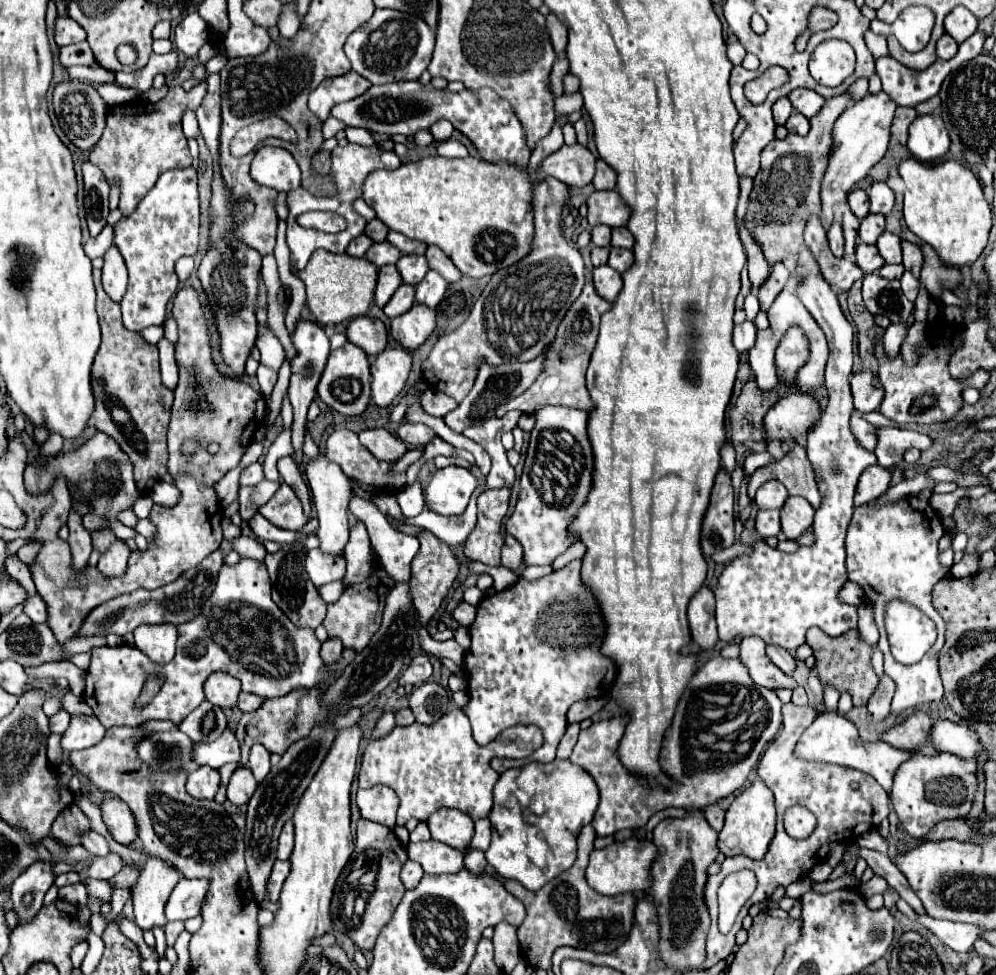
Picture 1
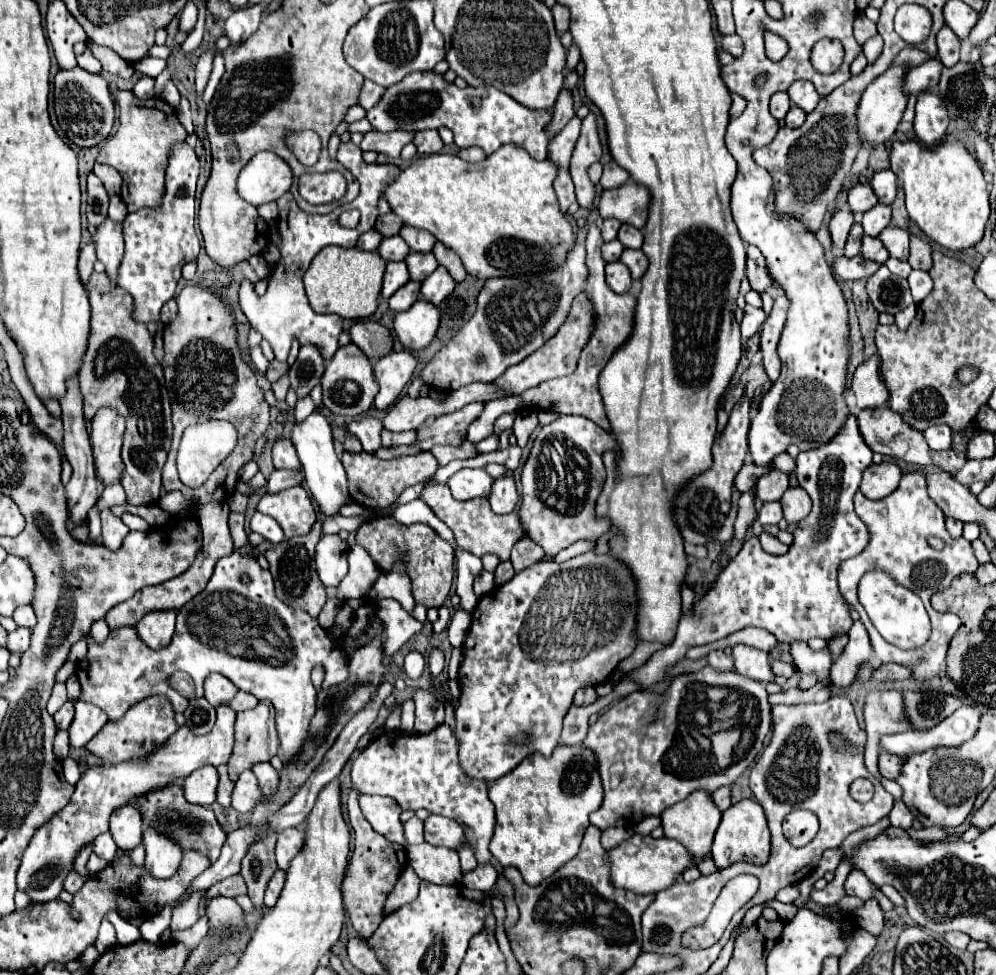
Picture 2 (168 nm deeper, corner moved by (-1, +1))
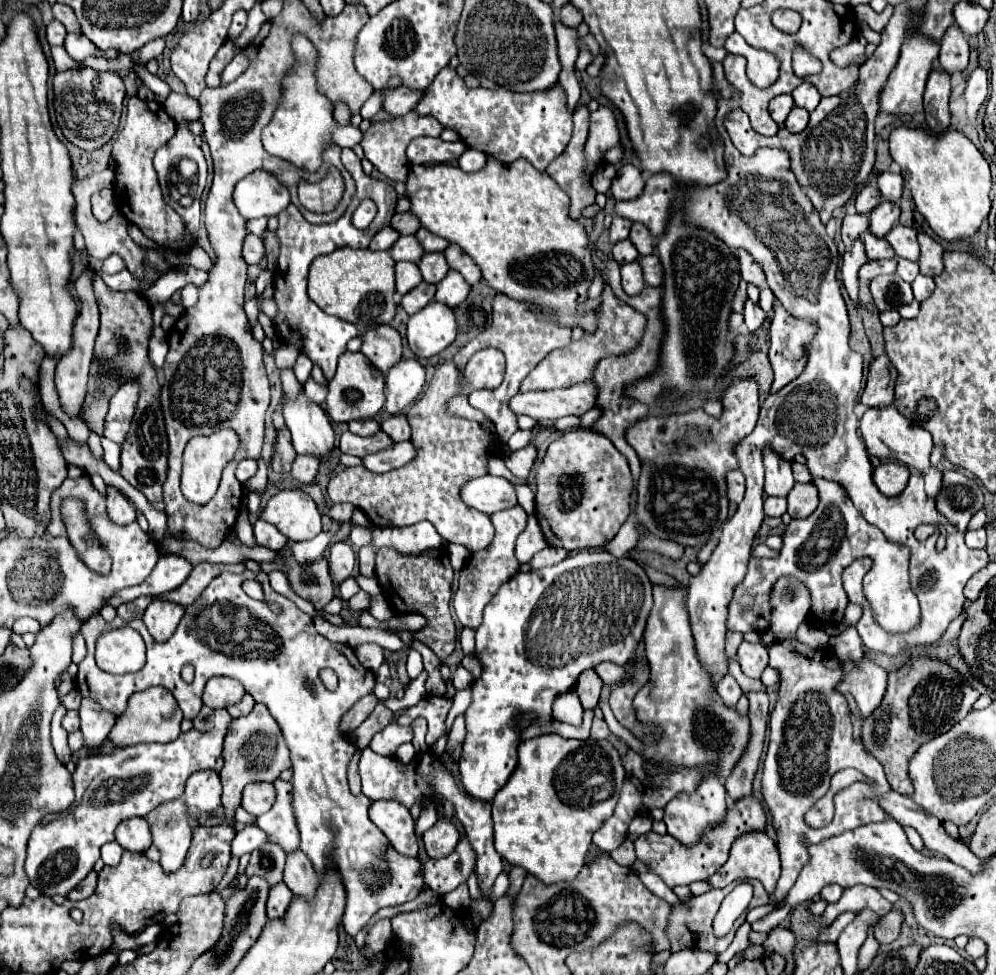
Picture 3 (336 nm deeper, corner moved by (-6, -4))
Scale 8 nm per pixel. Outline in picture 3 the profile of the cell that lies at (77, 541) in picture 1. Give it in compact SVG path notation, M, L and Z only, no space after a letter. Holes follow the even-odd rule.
M93 267L85 269L81 273L81 277L75 281L75 291L77 291L79 301L81 301L81 313L79 313L75 329L73 329L73 349L59 359L57 369L55 369L55 387L57 387L57 393L59 393L61 409L73 419L81 417L83 401L85 401L85 395L87 395L87 383L89 383L89 371L91 371L91 359L93 359L93 345L95 345L95 337L97 337L97 331L99 331L99 311L97 311L97 301L95 301L95 293L93 293L91 273L95 273Z

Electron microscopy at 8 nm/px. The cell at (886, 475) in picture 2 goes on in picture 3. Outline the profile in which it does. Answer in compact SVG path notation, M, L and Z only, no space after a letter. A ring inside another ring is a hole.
M881 463L873 471L873 481L885 497L895 497L897 493L903 493L907 479L909 479L909 471L901 463Z

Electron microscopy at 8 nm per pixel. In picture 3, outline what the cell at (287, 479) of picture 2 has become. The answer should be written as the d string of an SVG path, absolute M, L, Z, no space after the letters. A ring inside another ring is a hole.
M299 455L291 467L291 477L303 485L311 485L315 481L317 469L319 469L319 459Z

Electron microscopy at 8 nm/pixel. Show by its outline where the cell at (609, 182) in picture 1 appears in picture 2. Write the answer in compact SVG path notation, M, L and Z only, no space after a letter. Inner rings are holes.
M612 160L612 162L608 162L608 164L604 166L604 174L602 174L602 178L600 178L600 184L602 184L604 190L620 188L622 184L628 182L628 178L630 178L630 174Z

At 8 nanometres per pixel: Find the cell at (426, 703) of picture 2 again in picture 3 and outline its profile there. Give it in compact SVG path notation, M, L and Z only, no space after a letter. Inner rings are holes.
M391 723L371 739L369 747L373 751L377 751L379 755L395 755L399 743L405 743L405 741L411 741L411 739L413 739L411 729L399 727L397 723Z

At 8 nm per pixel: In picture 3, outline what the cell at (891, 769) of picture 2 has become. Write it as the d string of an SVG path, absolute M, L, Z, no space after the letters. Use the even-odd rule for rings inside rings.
M919 657L903 669L889 673L887 695L881 707L865 719L861 739L867 751L873 753L885 767L893 791L901 795L913 793L913 785L907 775L911 757L923 743L935 739L941 733L947 733L953 725L963 721L977 697L979 693L971 689L957 671L953 671L947 663L939 663L933 659Z

